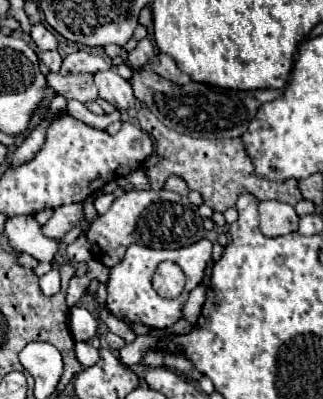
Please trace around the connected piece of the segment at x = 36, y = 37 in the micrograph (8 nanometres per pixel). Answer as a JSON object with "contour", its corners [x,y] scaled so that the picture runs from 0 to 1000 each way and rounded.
{"contour":[[[127,58],[102,63],[90,93],[115,113],[121,128],[170,128],[176,123],[176,93],[139,63],[127,63]]]}

